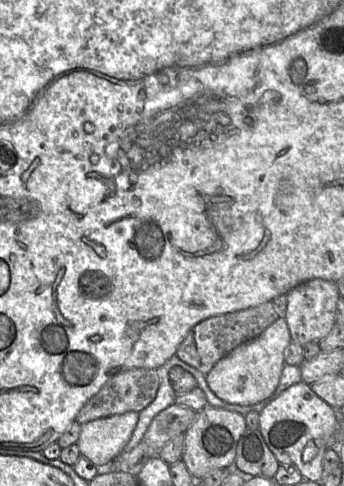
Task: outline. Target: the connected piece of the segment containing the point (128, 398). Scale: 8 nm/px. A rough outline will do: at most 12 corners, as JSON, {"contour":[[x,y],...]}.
{"contour":[[157,369],[119,371],[85,403],[84,424],[155,399]]}

